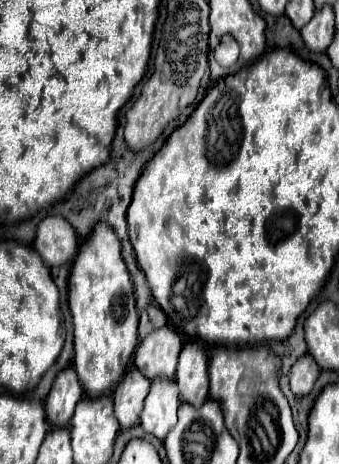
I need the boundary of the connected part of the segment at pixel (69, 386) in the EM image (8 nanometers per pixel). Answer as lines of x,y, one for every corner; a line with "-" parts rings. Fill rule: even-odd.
67,367
63,369
53,387
51,393
45,401
45,413
47,413
47,421
51,427
67,427
71,423
75,405
81,401
83,397
83,387
77,379
75,369

